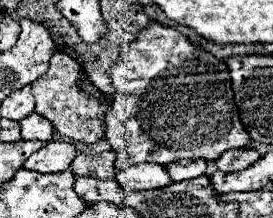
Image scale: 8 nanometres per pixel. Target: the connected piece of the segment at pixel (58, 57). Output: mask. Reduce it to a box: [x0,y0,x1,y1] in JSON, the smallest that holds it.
[32,51,110,145]

